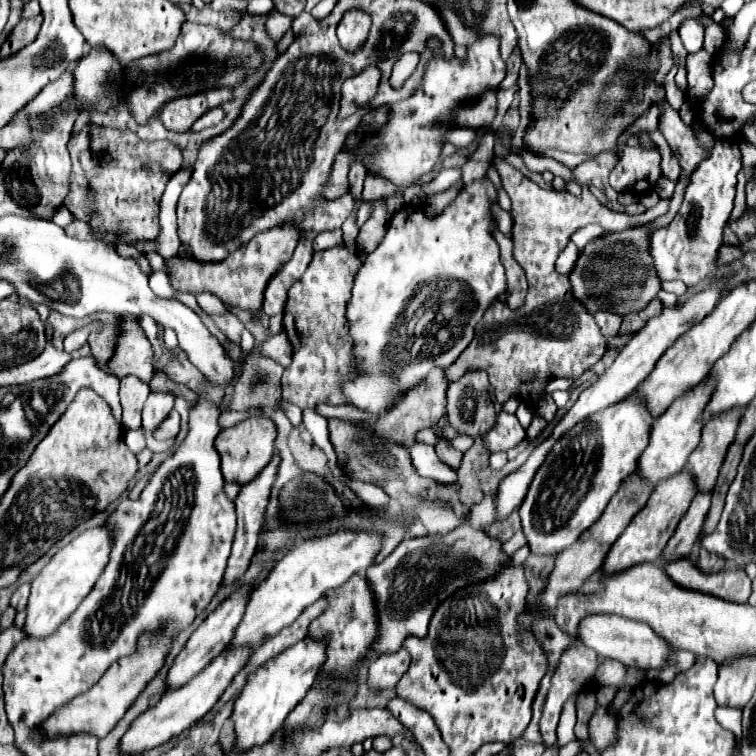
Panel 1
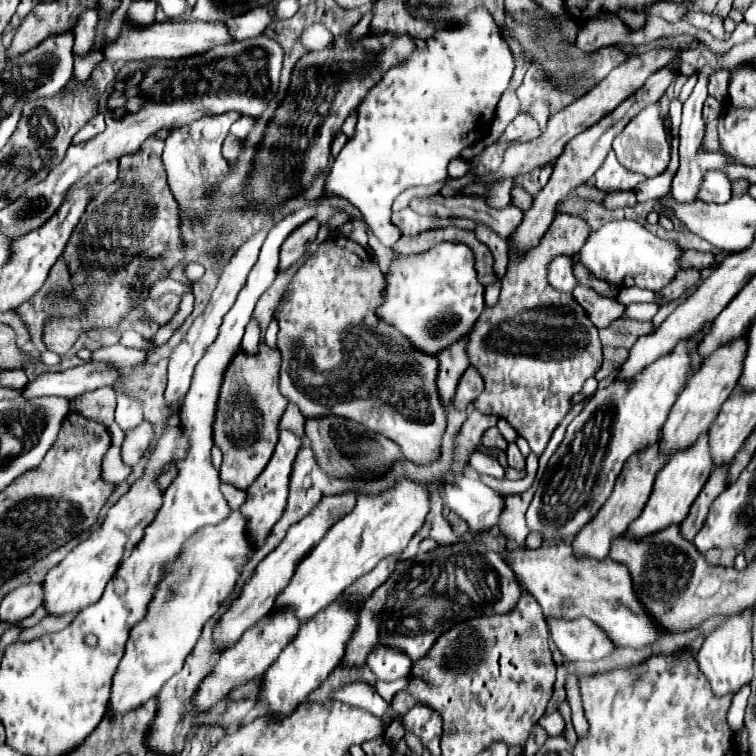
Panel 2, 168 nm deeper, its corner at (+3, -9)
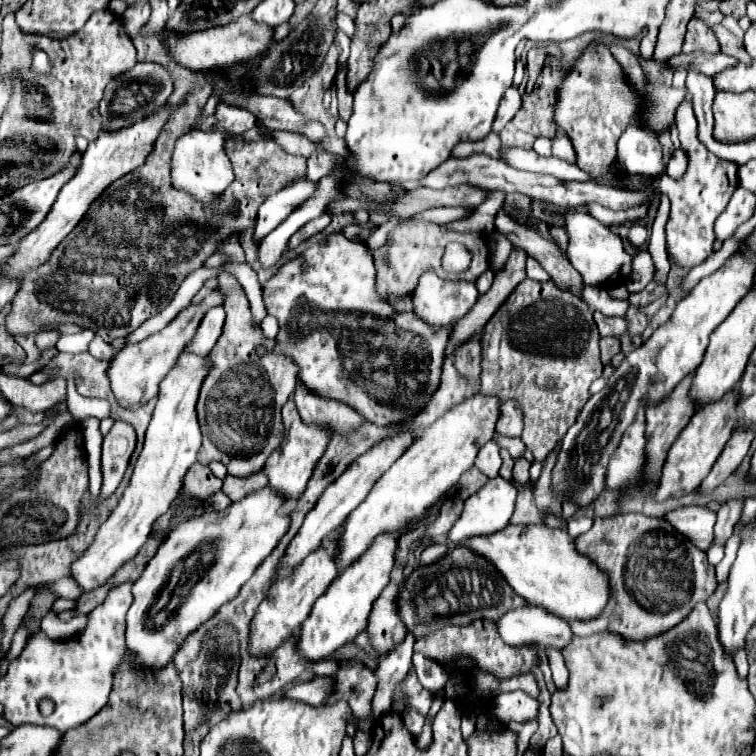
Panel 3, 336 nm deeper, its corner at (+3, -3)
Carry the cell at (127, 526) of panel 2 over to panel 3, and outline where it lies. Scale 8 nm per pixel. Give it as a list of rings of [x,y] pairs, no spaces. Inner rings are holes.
[[[181,352],[173,370],[159,384],[159,398],[153,410],[153,418],[145,432],[145,444],[137,458],[131,482],[119,500],[117,508],[111,512],[105,524],[101,524],[91,548],[71,566],[71,578],[87,592],[93,590],[117,570],[127,560],[131,560],[147,540],[153,522],[169,510],[175,502],[183,476],[195,464],[197,452],[201,448],[201,432],[197,424],[195,404],[199,398],[201,384],[211,370],[209,358],[199,358],[197,354]]]

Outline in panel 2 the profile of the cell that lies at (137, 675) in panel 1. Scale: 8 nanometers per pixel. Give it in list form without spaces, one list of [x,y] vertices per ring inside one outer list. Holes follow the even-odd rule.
[[[239,512],[217,524],[205,526],[183,546],[181,558],[169,568],[157,588],[147,616],[131,630],[127,650],[113,676],[107,710],[131,712],[157,696],[161,686],[181,670],[185,656],[193,650],[203,624],[217,612],[219,602],[229,596],[241,566],[249,560],[251,544],[245,538],[245,518]]]

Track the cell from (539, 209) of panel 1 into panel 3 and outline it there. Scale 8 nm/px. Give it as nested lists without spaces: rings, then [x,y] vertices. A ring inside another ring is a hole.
[[[523,280],[507,298],[509,320],[503,318],[503,338],[493,344],[495,322],[501,310],[487,322],[483,332],[480,393],[497,396],[501,402],[517,400],[525,414],[521,440],[533,452],[537,462],[545,462],[555,446],[561,444],[569,426],[577,422],[581,408],[589,400],[589,386],[601,376],[599,332],[589,306],[575,294],[559,292],[553,296],[553,284]]]

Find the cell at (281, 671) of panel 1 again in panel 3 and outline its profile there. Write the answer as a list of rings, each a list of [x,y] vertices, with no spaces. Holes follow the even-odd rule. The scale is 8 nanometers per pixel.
[[[423,512],[421,516],[417,516],[417,520],[409,520],[409,524],[405,524],[405,528],[401,528],[401,532],[377,536],[377,540],[373,540],[373,544],[369,546],[369,552],[361,554],[361,558],[357,558],[349,568],[345,568],[345,572],[341,572],[333,580],[333,584],[327,588],[327,592],[317,598],[311,614],[307,616],[307,620],[301,626],[301,634],[299,634],[299,642],[297,642],[297,650],[305,662],[319,662],[319,660],[331,656],[337,648],[351,642],[359,632],[363,632],[367,628],[367,618],[369,618],[371,606],[377,600],[377,596],[383,592],[383,588],[389,584],[389,574],[395,566],[395,552],[397,552],[401,536],[405,536],[415,526],[419,526],[427,516],[429,514]]]

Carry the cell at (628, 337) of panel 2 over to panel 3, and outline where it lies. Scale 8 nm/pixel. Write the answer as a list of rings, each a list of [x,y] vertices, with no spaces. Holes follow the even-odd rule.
[[[593,312],[593,318],[595,318],[595,324],[597,324],[601,336],[621,338],[627,332],[627,324],[625,324],[623,318],[607,318],[601,312]]]

